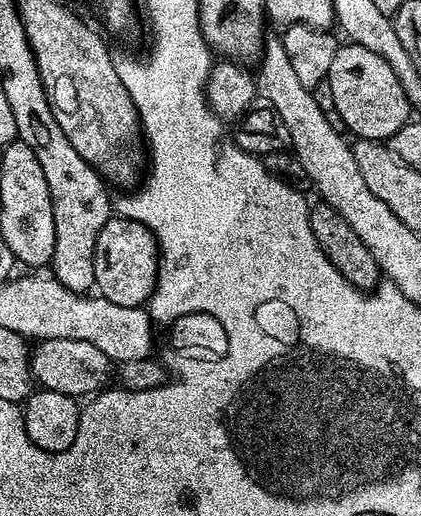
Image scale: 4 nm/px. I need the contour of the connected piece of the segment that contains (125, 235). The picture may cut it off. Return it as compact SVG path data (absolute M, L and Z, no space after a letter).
M113 217L106 221L106 225L102 225L102 233L98 233L98 241L94 245L94 281L99 298L114 301L114 305L144 307L152 295L152 290L156 288L156 274L159 268L160 252L157 241L144 223Z

